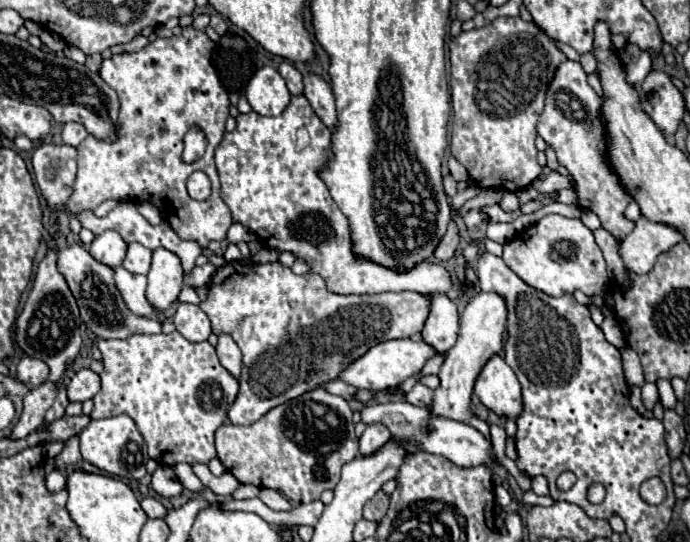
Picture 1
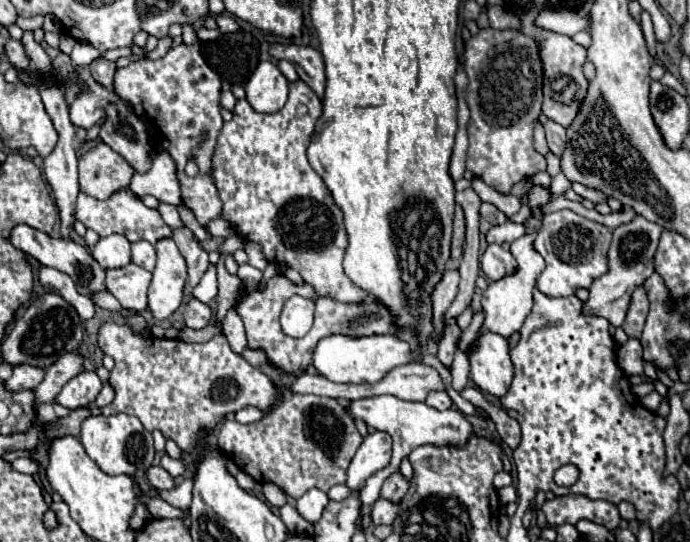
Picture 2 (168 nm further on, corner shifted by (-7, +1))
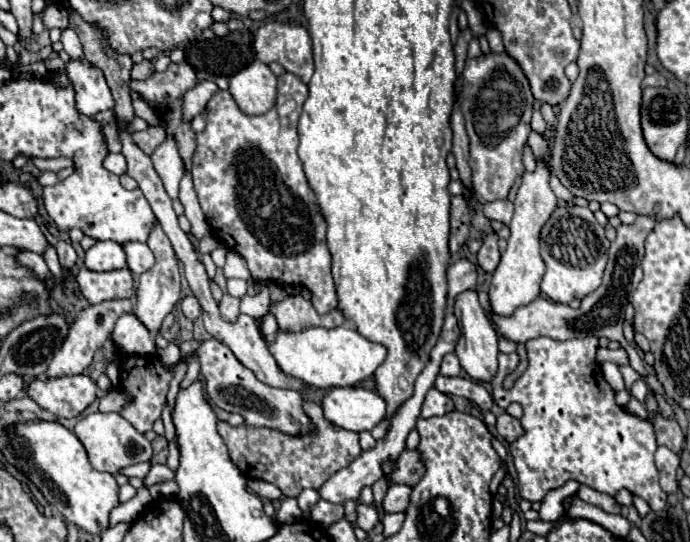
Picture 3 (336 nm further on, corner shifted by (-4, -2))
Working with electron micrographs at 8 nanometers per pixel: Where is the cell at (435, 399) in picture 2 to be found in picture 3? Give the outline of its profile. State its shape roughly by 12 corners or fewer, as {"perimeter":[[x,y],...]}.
{"perimeter":[[436,387],[426,393],[422,417],[442,417],[454,409],[450,395]]}

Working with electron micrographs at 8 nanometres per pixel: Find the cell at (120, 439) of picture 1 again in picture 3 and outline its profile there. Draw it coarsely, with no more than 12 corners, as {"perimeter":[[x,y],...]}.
{"perimeter":[[90,413],[74,433],[96,471],[150,461],[150,441],[120,413]]}

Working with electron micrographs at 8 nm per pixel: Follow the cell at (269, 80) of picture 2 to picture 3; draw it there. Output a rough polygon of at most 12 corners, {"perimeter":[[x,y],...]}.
{"perimeter":[[252,61],[230,79],[246,115],[262,115],[276,99],[276,75]]}

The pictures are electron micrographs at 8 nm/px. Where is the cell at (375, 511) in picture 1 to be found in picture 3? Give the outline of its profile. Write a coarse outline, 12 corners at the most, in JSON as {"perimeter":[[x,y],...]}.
{"perimeter":[[404,449],[392,483],[416,485],[424,473],[418,449]]}

